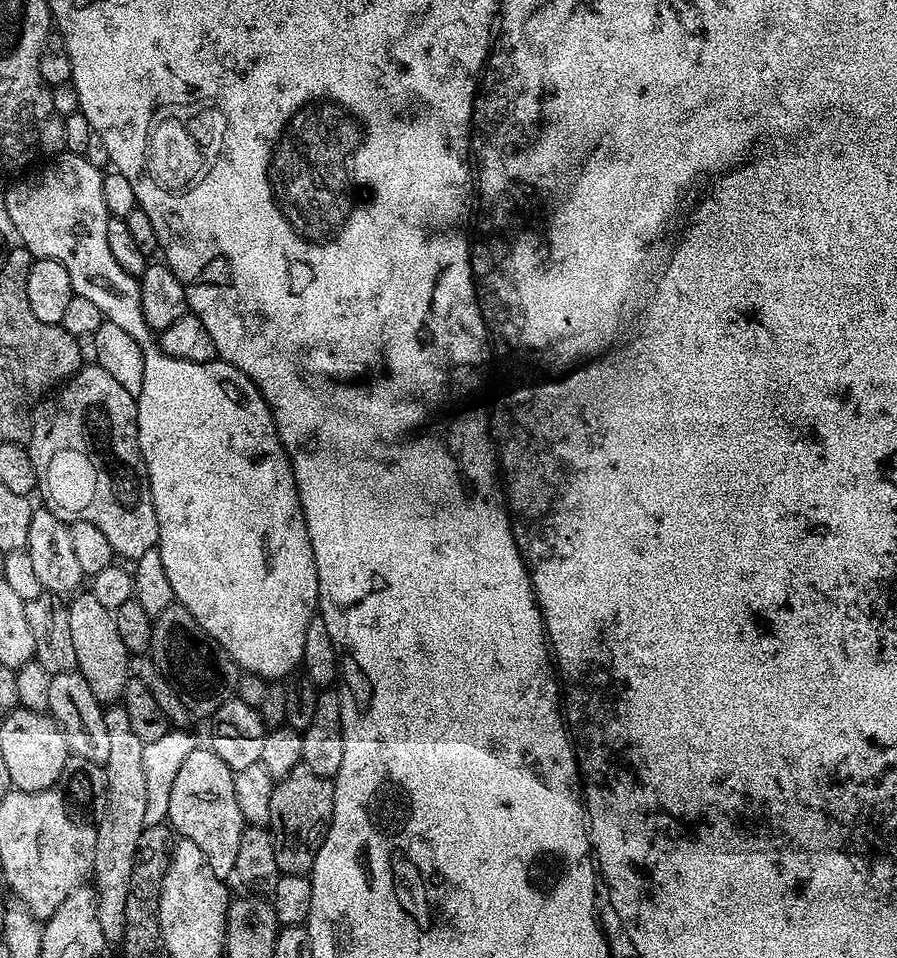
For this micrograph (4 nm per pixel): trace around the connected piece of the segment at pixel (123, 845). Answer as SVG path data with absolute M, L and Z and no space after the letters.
M123 706L105 707L104 721L106 735L110 738L110 754L102 766L105 782L102 799L104 813L100 816L100 824L95 825L96 845L92 876L96 880L94 891L98 926L102 928L105 941L120 942L124 938L124 910L128 901L132 867L136 861L136 847L146 827L146 778L142 774L142 750L145 743L138 738L138 734L134 734Z

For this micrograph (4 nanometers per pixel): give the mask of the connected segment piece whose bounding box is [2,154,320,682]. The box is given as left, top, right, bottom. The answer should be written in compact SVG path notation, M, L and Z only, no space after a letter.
M60 154L51 162L45 163L44 166L45 168L41 172L36 172L33 176L21 175L19 177L21 180L17 184L3 189L2 194L6 198L6 211L10 213L10 219L14 222L15 228L18 229L20 244L27 248L33 257L62 262L62 266L66 266L66 270L70 274L73 293L94 302L94 306L98 306L98 310L102 310L105 320L114 322L114 326L120 327L121 330L126 330L126 334L130 334L130 338L137 340L140 349L144 351L142 390L140 395L136 397L138 442L144 465L148 471L150 494L158 518L158 530L160 531L158 551L162 558L162 566L166 566L166 578L170 578L170 586L176 595L175 603L186 606L186 610L190 610L190 614L194 614L198 626L202 626L202 630L206 630L206 634L210 634L210 638L214 638L223 646L229 658L236 663L237 669L258 674L269 682L283 681L285 678L291 677L301 667L304 647L306 646L306 626L310 626L313 616L317 615L320 595L318 594L318 570L316 569L314 550L310 546L310 534L306 526L306 518L302 514L298 488L294 482L292 461L284 452L284 442L276 429L276 417L272 415L268 400L262 398L262 394L252 377L247 376L242 370L238 370L238 366L228 364L219 358L206 362L190 362L182 358L174 358L161 350L159 343L154 339L152 327L146 322L146 318L142 314L142 294L140 293L139 279L129 274L116 261L114 254L110 252L110 242L106 242L106 226L110 219L110 213L106 206L106 198L102 194L104 172L90 166L90 162L83 154Z

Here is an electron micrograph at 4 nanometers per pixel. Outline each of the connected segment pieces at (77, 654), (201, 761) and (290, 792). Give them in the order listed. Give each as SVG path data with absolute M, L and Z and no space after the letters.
M81 590L71 597L66 604L68 617L70 618L70 635L74 641L74 658L76 659L75 671L90 682L90 690L94 690L94 698L98 698L101 705L108 706L119 701L124 694L124 687L130 678L128 662L130 654L126 650L126 642L122 642L122 637L118 634L116 617L98 598L94 598L91 590Z
M198 746L187 756L186 762L182 762L182 767L178 769L178 774L174 778L174 786L170 790L167 823L183 839L194 842L194 846L198 846L198 850L206 854L206 862L219 880L227 881L235 873L238 862L238 842L242 842L246 825L242 818L242 810L238 810L238 798L234 798L233 770L230 766L226 766L226 762L222 762L222 758L218 758L218 754L212 752L211 747Z
M303 762L290 774L275 781L270 794L270 818L267 829L272 834L274 842L274 859L278 861L278 870L286 876L308 876L314 866L314 858L318 858L318 850L332 824L334 814L334 783L329 777L314 774Z

